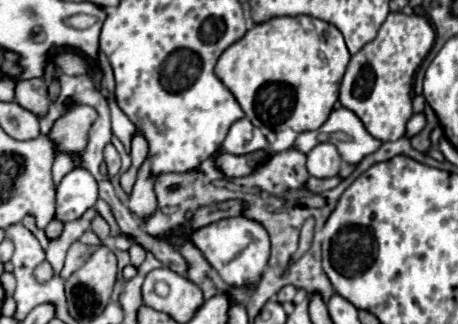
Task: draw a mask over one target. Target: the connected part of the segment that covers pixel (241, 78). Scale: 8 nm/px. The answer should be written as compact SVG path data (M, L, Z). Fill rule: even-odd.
M278 16L268 22L256 24L252 30L246 32L244 38L228 46L218 58L216 76L234 94L246 118L254 126L264 126L276 132L286 128L294 132L306 132L320 128L326 122L328 114L332 112L338 100L340 80L346 72L348 60L350 52L336 26L312 16ZM326 30L328 30L328 40L322 40L320 34L324 34Z

